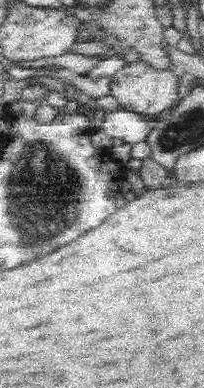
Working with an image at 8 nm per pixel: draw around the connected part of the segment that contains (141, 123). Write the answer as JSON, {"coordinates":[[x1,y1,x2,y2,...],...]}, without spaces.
{"coordinates":[[118,107,112,112,104,114,101,129,107,137,115,137,127,143,146,141,150,129,147,128,147,119,141,114,127,111]]}

